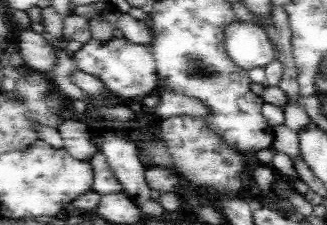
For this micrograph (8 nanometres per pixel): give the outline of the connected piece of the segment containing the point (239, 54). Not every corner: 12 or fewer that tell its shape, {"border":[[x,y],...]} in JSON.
{"border":[[231,23],[225,49],[247,71],[267,67],[277,49],[257,23]]}

